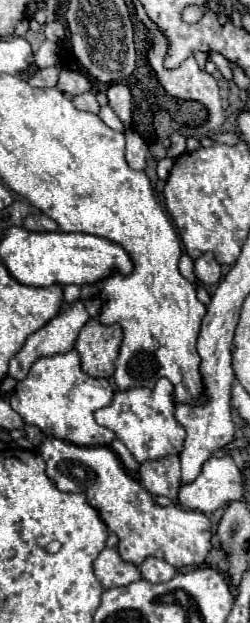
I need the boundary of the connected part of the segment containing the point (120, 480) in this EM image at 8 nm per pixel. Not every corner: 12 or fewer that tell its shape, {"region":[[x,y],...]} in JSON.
{"region":[[46,438],[58,490],[88,496],[118,554],[200,566],[198,510],[156,504],[112,448]]}

